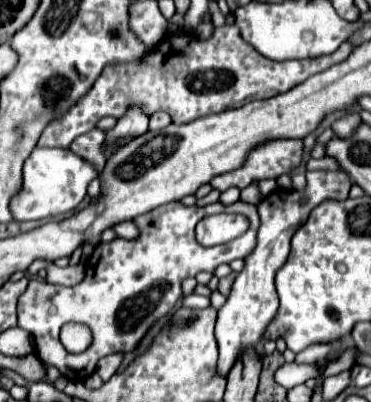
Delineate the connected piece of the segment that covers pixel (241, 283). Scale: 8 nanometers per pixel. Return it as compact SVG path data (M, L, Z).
M308 171L304 191L292 189L292 191L284 193L284 189L274 189L268 197L264 197L258 203L260 227L256 233L256 247L248 257L244 257L244 269L236 275L230 295L226 297L226 303L218 309L216 343L218 343L218 351L220 351L220 359L218 359L220 375L224 375L224 377L228 375L228 369L236 363L242 349L256 347L262 353L262 345L260 345L262 333L278 311L274 275L286 263L286 259L290 255L292 235L296 233L296 229L300 225L306 223L310 211L316 205L320 205L322 201L348 199L350 187L352 187L352 181L348 181L348 177L338 171Z

